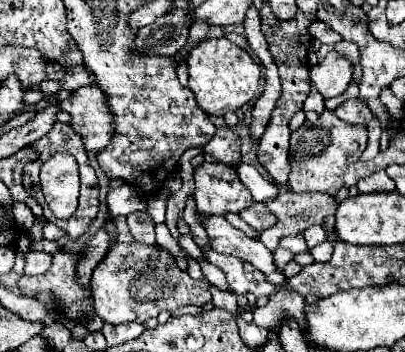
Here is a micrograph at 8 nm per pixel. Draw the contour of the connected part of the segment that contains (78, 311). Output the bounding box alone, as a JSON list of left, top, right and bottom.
[19,249,93,321]

